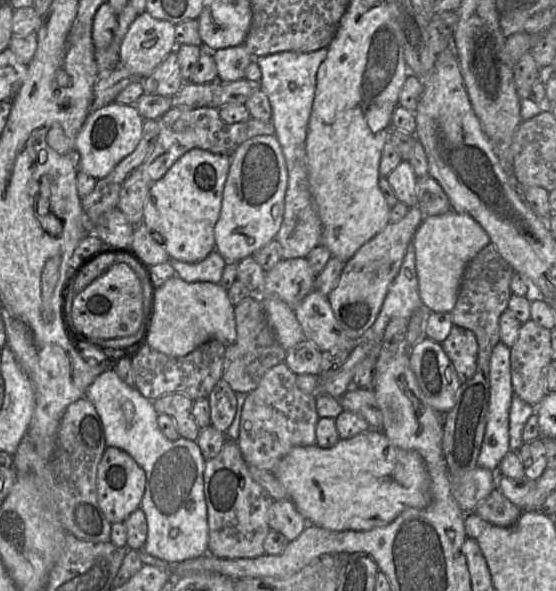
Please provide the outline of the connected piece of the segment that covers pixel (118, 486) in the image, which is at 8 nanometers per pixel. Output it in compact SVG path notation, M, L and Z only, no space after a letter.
M107 447L98 465L97 500L106 519L111 523L123 523L140 507L146 487L145 471L125 451Z

